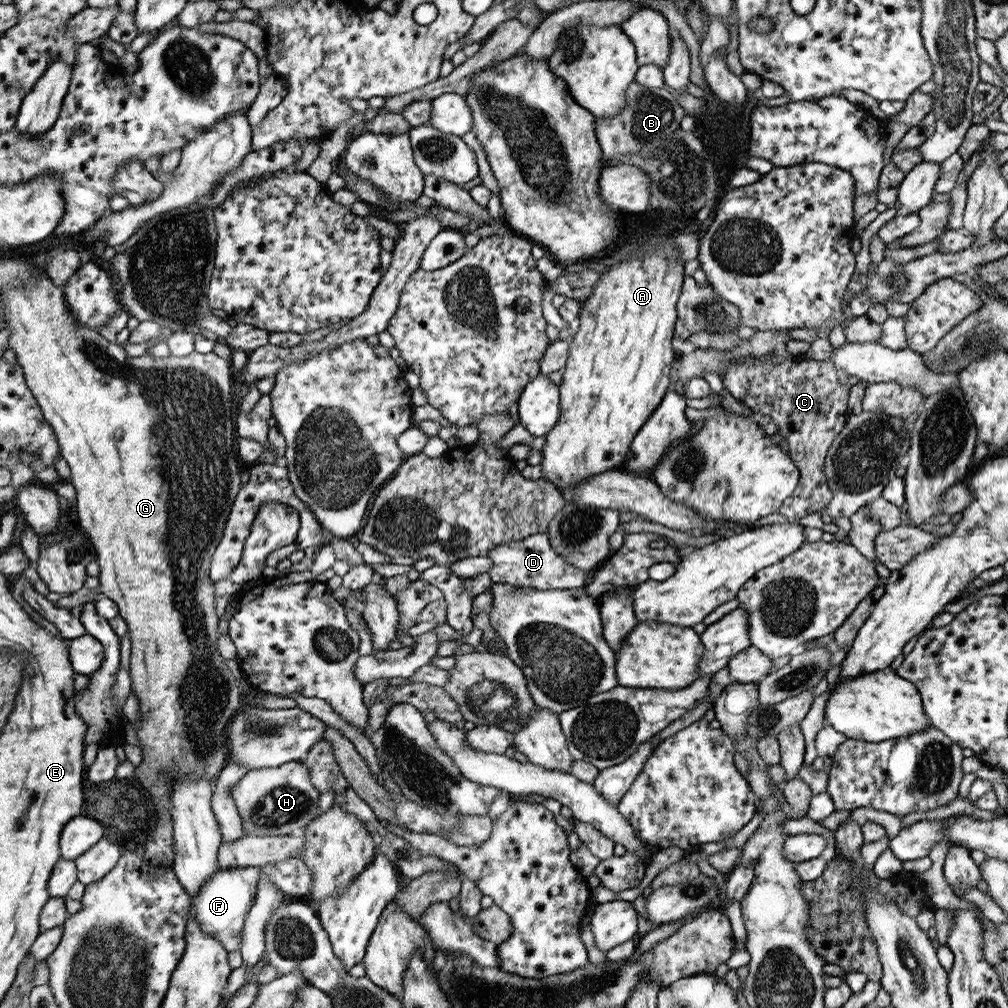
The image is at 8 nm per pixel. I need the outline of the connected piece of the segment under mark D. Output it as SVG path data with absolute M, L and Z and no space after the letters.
M538 533L516 542L511 540L493 548L488 557L493 560L489 575L492 583L533 586L540 590L584 588L591 580L593 571L584 571L568 564L551 549L547 533Z

